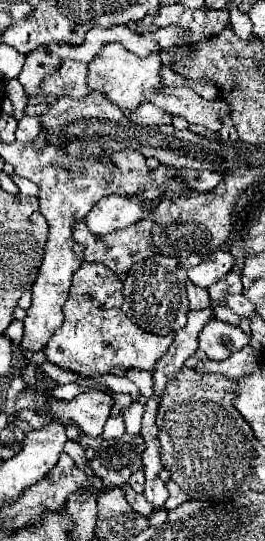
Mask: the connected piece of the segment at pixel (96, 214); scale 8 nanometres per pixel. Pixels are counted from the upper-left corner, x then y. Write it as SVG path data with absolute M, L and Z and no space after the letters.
M105 196L93 206L85 222L95 234L111 234L141 218L145 218L145 208L137 196Z

